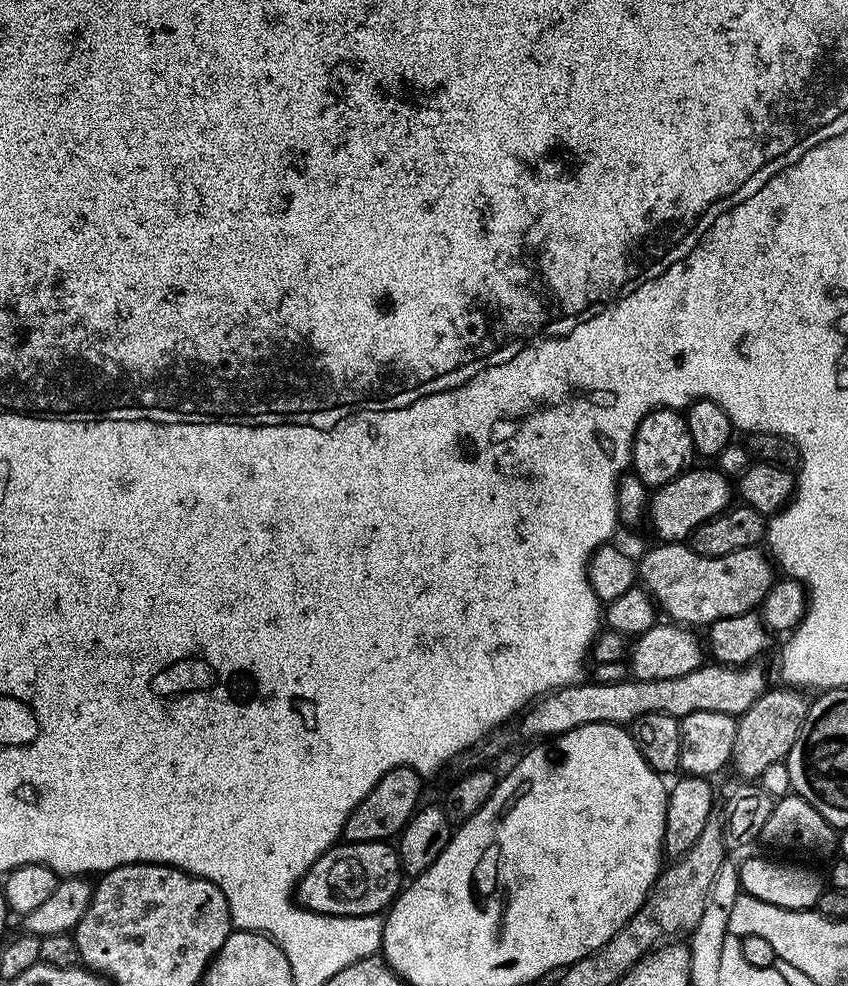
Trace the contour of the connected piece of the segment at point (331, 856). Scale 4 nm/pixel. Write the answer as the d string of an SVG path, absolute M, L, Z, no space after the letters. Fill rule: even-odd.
M337 843L312 863L294 889L295 903L323 916L375 916L383 913L402 891L400 853L391 843Z

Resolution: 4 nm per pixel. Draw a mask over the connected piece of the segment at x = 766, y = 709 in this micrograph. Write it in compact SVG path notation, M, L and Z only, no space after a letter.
M792 686L779 687L769 687L736 721L736 741L730 768L741 776L741 781L759 781L762 770L774 766L774 762L779 760L787 761L794 738L805 731L804 719L809 705L809 701L804 700L805 693Z

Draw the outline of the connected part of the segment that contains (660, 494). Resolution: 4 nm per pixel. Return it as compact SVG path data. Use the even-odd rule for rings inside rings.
M692 466L670 482L660 485L651 493L646 513L647 523L652 523L652 528L656 531L655 539L660 542L687 541L692 531L702 526L702 522L714 518L733 503L734 488L728 483L730 483L729 477L715 467Z

